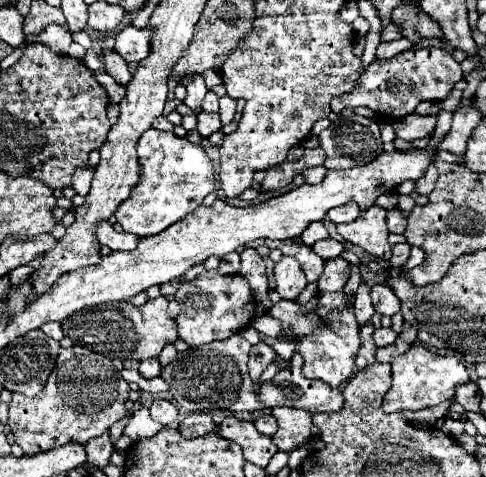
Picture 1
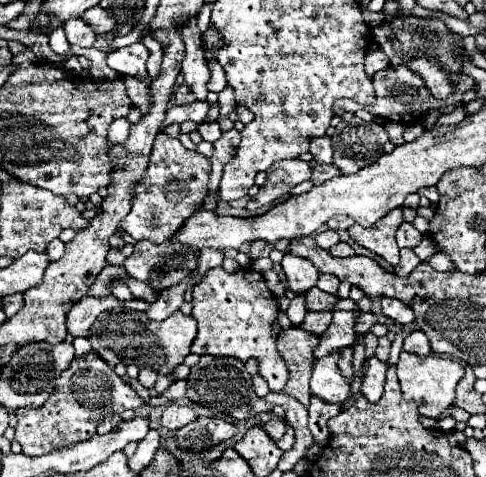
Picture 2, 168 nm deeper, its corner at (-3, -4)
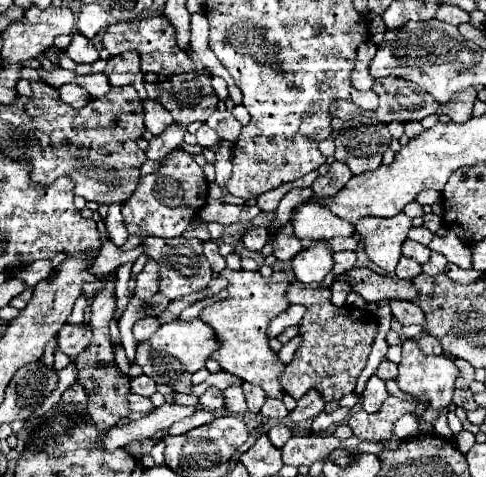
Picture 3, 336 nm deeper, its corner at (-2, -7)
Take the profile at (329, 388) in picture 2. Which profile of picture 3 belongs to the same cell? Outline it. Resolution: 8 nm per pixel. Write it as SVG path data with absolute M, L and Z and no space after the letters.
M311 390L311 392L307 392L301 400L297 400L295 410L289 412L289 420L295 422L295 424L299 424L299 422L303 422L303 420L315 418L317 414L323 412L323 408L325 408L323 398L319 396L319 392Z

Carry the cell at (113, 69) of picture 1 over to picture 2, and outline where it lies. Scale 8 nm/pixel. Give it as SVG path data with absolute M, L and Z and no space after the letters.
M122 77L124 85L126 85L126 93L130 97L130 101L140 107L140 111L144 113L144 109L148 109L148 85L144 81L138 81L136 77Z

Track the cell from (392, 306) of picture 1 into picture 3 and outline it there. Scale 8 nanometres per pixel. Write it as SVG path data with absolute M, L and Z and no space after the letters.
M391 300L389 302L393 316L399 324L403 326L411 326L411 324L423 324L425 314L419 306L415 306L415 302L407 302L407 300Z

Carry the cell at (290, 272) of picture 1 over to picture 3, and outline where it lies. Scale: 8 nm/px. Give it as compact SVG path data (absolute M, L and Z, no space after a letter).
M317 240L293 258L293 272L301 284L321 284L333 270L333 250L327 240Z

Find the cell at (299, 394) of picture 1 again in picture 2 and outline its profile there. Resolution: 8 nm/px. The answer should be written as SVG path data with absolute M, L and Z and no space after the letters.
M310 397L310 405L308 405L308 413L310 413L310 431L314 435L314 443L324 447L328 443L330 431L328 431L328 419L336 417L342 411L342 405L332 405L322 401L320 397Z

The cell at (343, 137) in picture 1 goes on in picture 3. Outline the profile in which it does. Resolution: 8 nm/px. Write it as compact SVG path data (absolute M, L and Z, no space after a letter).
M357 116L339 130L335 144L335 158L347 162L353 174L375 170L381 164L385 150L389 148L393 136L389 128L373 118Z

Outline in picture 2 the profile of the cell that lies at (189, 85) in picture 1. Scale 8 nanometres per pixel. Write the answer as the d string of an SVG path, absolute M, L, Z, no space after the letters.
M196 17L184 25L184 45L186 45L186 57L182 61L182 77L188 89L196 95L198 101L204 101L208 95L206 83L210 79L210 69L202 53L202 41L196 29Z

